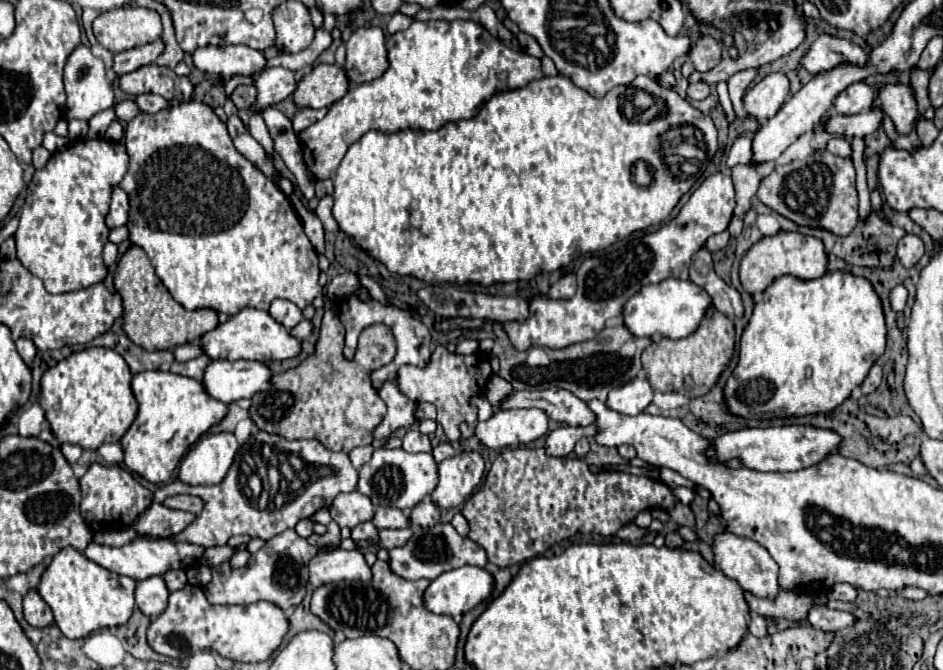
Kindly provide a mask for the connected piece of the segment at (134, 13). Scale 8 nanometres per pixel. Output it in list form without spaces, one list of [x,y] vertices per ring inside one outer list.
[[[114,8],[94,20],[94,36],[104,48],[118,54],[158,40],[162,36],[162,20],[158,12],[148,8]]]

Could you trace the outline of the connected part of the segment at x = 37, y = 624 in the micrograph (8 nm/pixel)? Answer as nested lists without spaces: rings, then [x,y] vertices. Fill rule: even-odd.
[[[30,590],[24,596],[24,618],[32,628],[46,628],[54,624],[52,610],[48,608],[48,604],[40,598],[36,590]]]

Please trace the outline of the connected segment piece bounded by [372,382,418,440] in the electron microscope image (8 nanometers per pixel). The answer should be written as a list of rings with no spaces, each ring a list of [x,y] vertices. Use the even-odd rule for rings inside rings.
[[[384,382],[380,386],[380,390],[378,390],[378,394],[386,402],[388,412],[372,432],[372,436],[376,440],[386,440],[394,430],[408,428],[408,426],[416,424],[416,408],[418,408],[418,404],[412,402],[410,398],[404,398],[404,394],[396,388],[394,382]]]

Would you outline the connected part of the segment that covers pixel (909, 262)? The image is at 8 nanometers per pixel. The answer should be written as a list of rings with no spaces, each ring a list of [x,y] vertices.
[[[906,234],[898,242],[898,260],[902,262],[904,268],[912,268],[922,256],[924,256],[924,242],[918,236]]]

